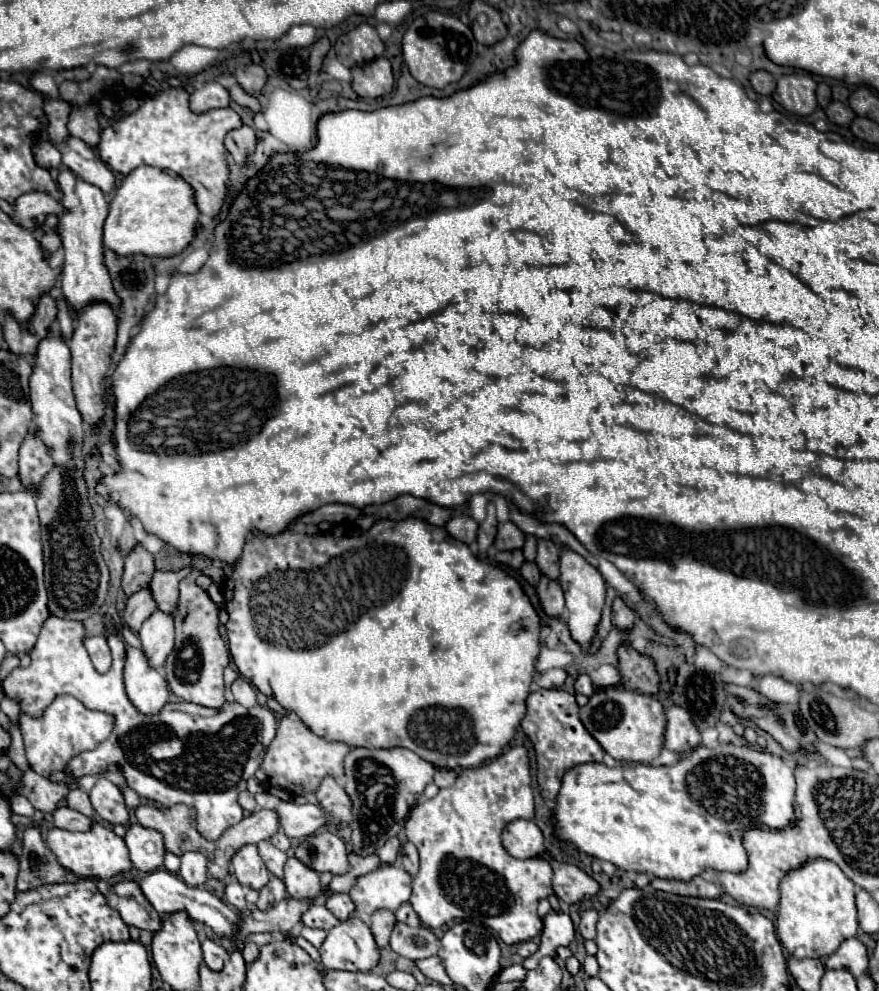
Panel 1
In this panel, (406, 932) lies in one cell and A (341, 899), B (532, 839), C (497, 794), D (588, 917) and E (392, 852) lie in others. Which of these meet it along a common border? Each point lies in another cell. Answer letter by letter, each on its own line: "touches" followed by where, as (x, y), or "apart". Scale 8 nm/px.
A: apart
B: apart
C: touches (427, 927)
D: apart
E: apart

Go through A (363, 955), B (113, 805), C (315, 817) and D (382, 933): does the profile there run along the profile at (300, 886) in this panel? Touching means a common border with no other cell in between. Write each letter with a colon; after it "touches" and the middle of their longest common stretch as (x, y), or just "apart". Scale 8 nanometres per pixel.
A: apart
B: apart
C: apart
D: apart

